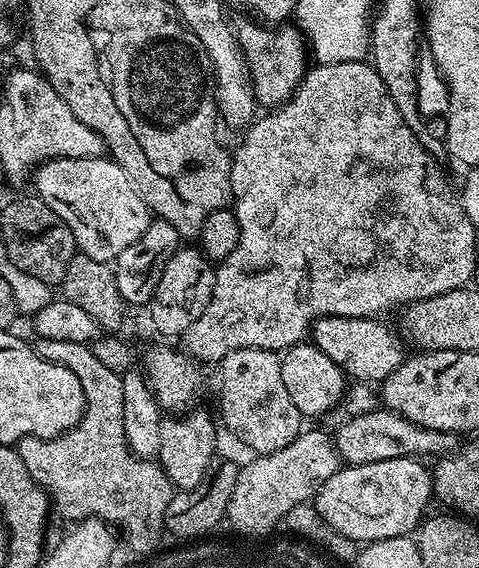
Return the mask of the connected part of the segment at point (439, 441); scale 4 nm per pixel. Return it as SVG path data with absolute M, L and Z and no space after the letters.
M379 408L380 410L368 410L365 414L356 414L353 418L348 418L340 427L334 430L334 441L336 453L340 456L341 463L350 466L361 466L362 464L374 464L382 460L394 460L395 458L416 458L424 456L420 454L436 454L444 456L455 451L458 446L457 435L450 432L438 432L434 428L422 428L410 420L406 420L394 410Z

